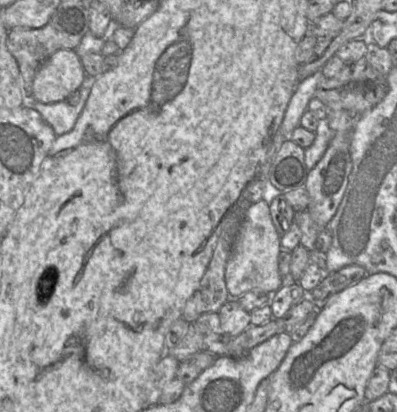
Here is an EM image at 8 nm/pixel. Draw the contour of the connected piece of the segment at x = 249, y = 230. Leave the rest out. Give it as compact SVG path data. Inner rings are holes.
M263 200L251 204L245 212L226 264L225 283L231 298L238 298L249 291L278 291L283 286L278 267L280 252L280 235L273 224L269 204Z

